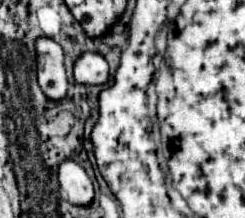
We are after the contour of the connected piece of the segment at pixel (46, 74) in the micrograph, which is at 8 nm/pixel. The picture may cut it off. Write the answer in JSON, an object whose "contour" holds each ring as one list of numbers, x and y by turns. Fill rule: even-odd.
{"contour":[[36,38,38,52,38,84,50,100,62,100,68,90,68,80,64,74,64,54,62,46,52,38]]}

